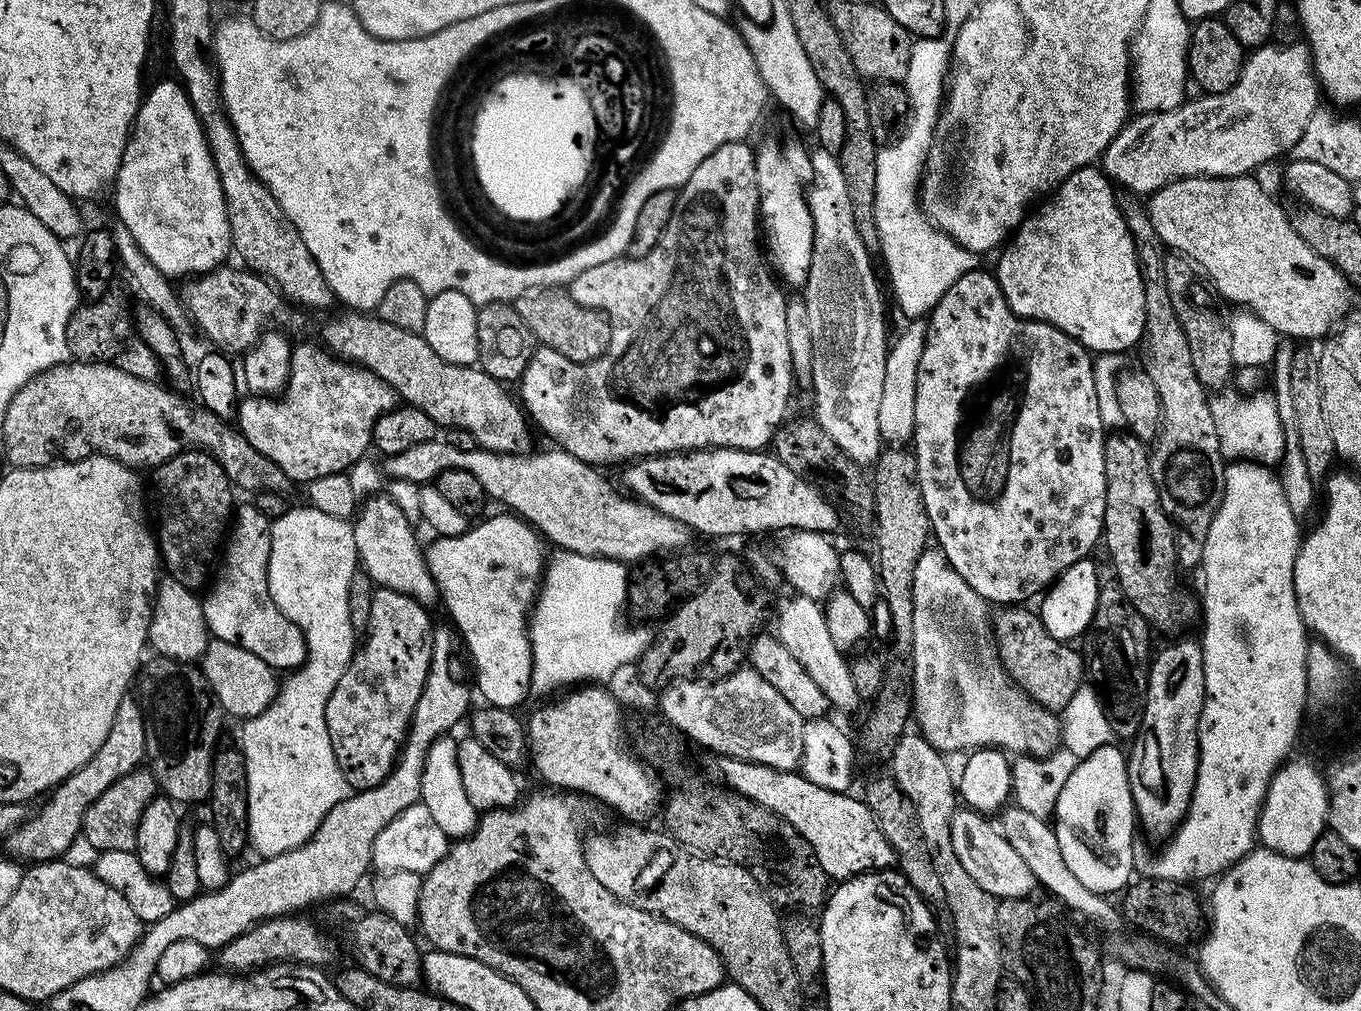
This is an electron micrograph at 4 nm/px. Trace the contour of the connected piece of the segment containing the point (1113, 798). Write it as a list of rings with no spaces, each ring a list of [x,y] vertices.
[[[1112,742],[1104,744],[1088,757],[1077,759],[1074,774],[1058,794],[1054,813],[1058,846],[1066,866],[1086,890],[1101,894],[1127,889],[1134,876],[1132,835],[1138,832],[1138,817],[1128,781],[1128,758],[1125,749],[1115,746],[1120,747]]]

